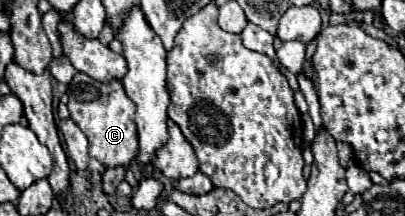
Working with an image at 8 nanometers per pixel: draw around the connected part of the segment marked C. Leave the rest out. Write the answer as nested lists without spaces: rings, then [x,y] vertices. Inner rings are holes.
[[[78,73],[68,85],[70,119],[82,129],[90,141],[90,157],[98,159],[104,167],[128,167],[138,153],[138,133],[134,123],[136,105],[126,95],[120,81],[100,83],[84,73]]]

